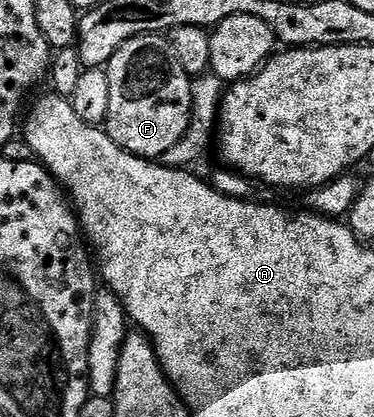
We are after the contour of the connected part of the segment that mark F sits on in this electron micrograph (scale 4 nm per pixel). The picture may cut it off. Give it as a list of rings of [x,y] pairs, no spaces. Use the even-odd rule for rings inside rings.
[[[146,33],[142,37],[133,37],[112,55],[105,66],[108,79],[108,115],[104,122],[107,135],[124,151],[137,157],[158,159],[169,148],[180,142],[180,137],[188,129],[192,93],[192,77],[185,73],[184,67],[176,61],[173,49],[165,36]]]

